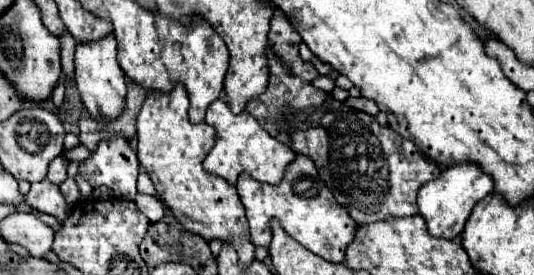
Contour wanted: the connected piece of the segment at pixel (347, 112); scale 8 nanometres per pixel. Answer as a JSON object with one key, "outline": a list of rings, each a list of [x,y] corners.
{"outline":[[[269,48],[269,72],[271,76],[267,90],[247,104],[247,112],[281,144],[289,146],[295,154],[309,156],[315,162],[321,180],[327,184],[335,200],[349,212],[349,216],[357,224],[369,224],[377,220],[417,214],[417,202],[415,202],[417,190],[425,182],[435,180],[441,174],[441,168],[435,162],[429,162],[411,140],[401,138],[389,126],[379,126],[373,116],[363,114],[359,110],[353,112],[345,104],[337,104],[331,94],[317,90],[313,84],[307,84],[291,76],[271,48]]]}

